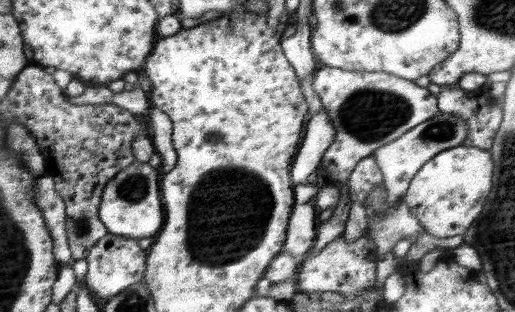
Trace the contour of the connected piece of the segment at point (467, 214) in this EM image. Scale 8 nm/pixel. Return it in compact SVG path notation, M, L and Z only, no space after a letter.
M462 143L429 160L410 181L402 202L406 203L409 211L418 218L429 235L438 238L463 235L484 210L491 193L493 167L489 150Z

